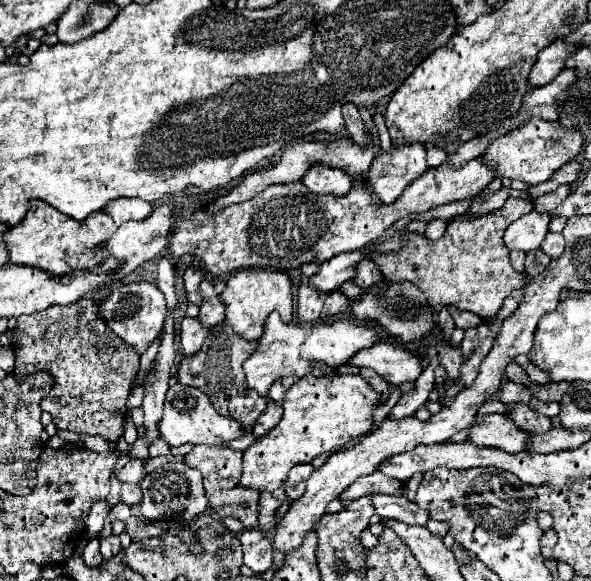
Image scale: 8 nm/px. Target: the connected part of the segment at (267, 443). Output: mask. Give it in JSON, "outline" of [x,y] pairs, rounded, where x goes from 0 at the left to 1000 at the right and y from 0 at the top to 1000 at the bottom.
{"outline":[[[521,642],[487,670],[477,694],[481,718],[474,731],[413,776],[413,814],[406,831],[433,845],[474,842],[497,800],[525,797],[538,783],[579,773],[592,756],[629,745],[633,704],[643,697],[643,680],[609,645],[531,649]]]}

